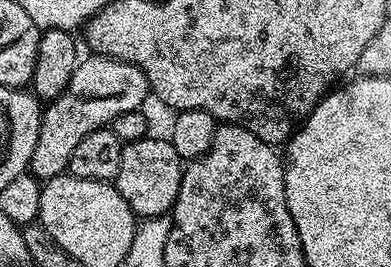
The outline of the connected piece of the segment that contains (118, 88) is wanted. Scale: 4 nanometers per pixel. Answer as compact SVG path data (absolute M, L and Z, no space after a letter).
M92 53L87 57L89 59L81 58L77 62L67 91L43 108L38 145L30 164L31 174L36 174L40 181L50 180L68 171L74 149L78 148L86 133L108 127L122 113L141 110L145 106L143 103L150 99L150 88L142 69L105 55Z

